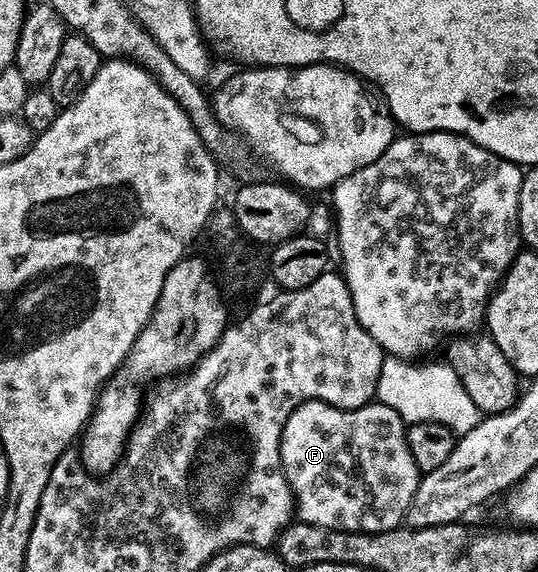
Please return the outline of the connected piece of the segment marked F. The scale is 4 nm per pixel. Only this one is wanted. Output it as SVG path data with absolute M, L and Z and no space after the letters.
M378 400L366 402L365 405L352 410L342 410L324 402L301 404L292 412L289 420L285 420L283 425L283 431L281 432L281 466L291 490L295 494L298 521L307 522L310 525L320 525L321 528L343 529L357 533L384 533L386 530L402 527L407 516L407 509L411 507L411 501L415 498L421 477L421 472L413 460L413 452L409 452L407 426L402 416L393 412L393 408L389 408L384 402Z

